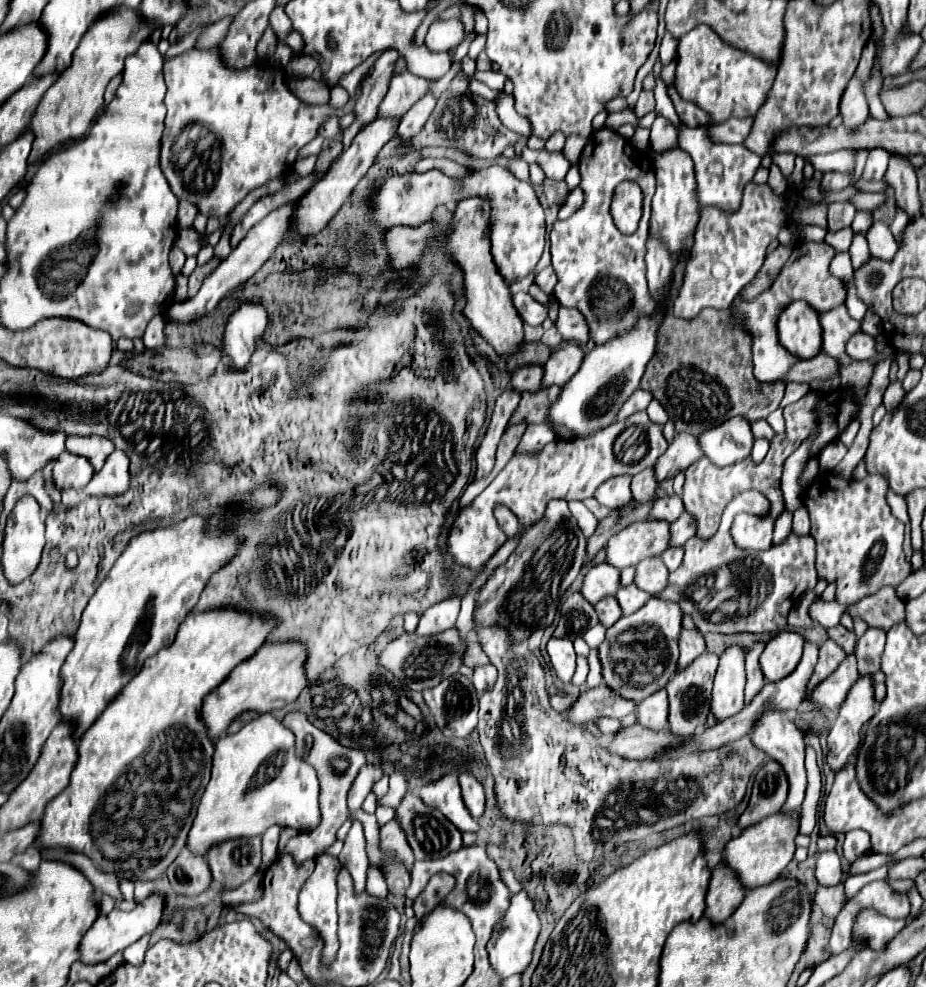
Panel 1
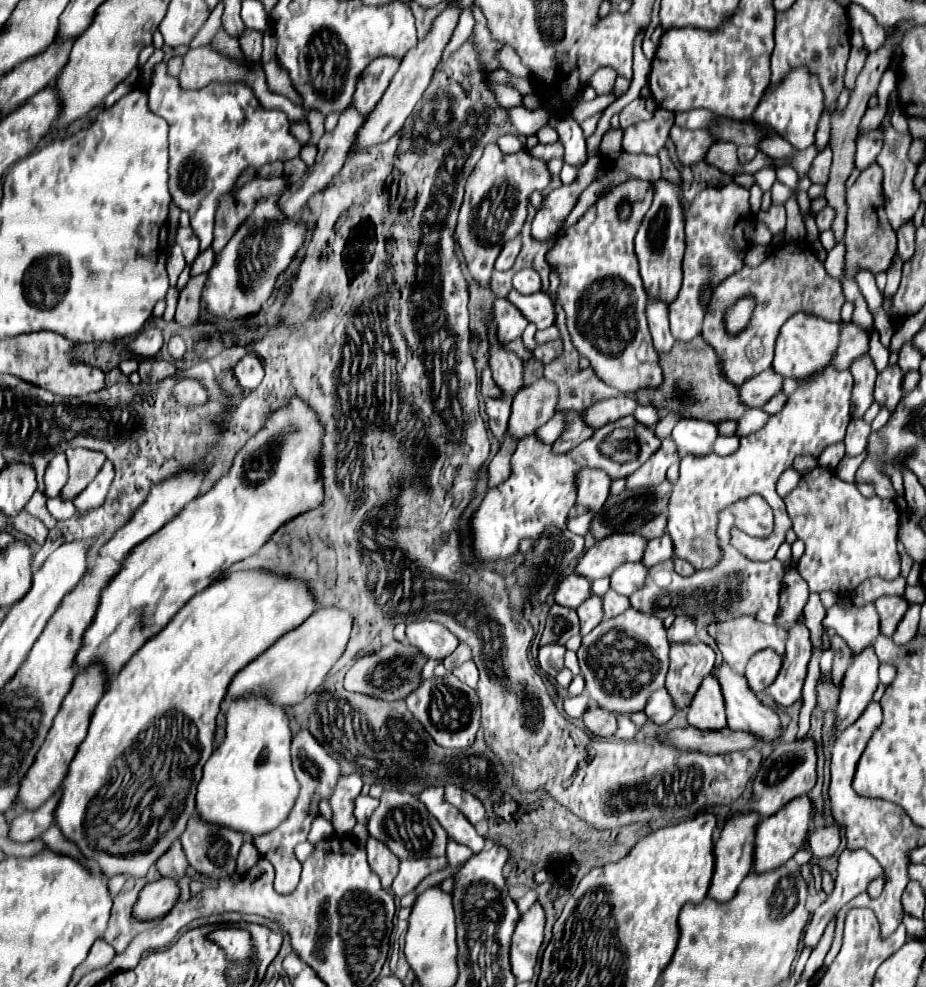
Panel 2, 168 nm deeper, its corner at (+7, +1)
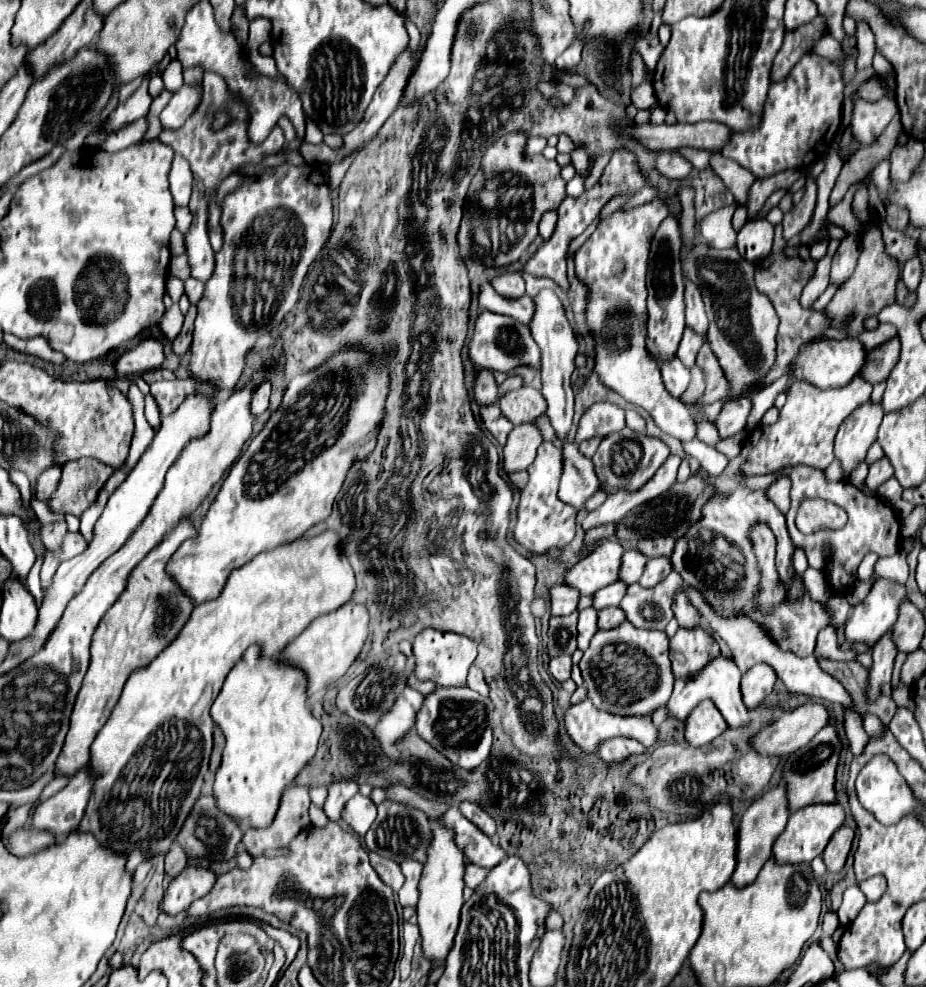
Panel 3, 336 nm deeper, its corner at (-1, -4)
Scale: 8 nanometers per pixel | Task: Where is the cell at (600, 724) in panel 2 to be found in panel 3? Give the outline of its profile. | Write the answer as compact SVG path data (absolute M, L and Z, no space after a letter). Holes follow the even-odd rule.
M617 736L617 738L611 738L611 740L603 740L603 744L599 746L599 756L605 762L621 762L631 754L641 754L643 750L645 748L637 740Z

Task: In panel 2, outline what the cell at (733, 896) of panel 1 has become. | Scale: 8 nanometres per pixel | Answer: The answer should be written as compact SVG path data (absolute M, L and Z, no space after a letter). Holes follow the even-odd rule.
M743 811L743 813L735 813L729 817L729 821L725 823L721 837L715 843L715 875L709 887L709 897L717 899L717 901L729 901L735 897L739 883L747 877L747 873L751 871L753 865L753 853L755 853L755 829L761 821L761 815L757 811Z

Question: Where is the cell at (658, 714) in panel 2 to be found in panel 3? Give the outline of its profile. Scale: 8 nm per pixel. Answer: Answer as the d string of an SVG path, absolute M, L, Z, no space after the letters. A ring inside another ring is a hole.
M719 656L715 658L711 664L707 664L697 676L689 678L689 680L681 680L677 678L675 680L675 688L673 688L673 694L667 702L667 710L669 710L669 718L677 718L677 720L685 720L693 708L705 700L705 698L711 698L715 702L715 706L719 708L719 712L723 714L725 722L729 724L729 728L741 728L745 724L749 724L751 720L751 710L743 704L743 694L741 694L741 672L737 668L737 664L731 660L731 658L725 658L725 656Z

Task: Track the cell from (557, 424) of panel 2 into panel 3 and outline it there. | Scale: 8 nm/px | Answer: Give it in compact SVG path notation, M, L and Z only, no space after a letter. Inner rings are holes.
M593 404L579 422L577 428L577 436L575 436L575 444L579 446L583 440L589 440L593 436L607 436L611 432L619 432L625 428L625 410L615 406L615 404Z

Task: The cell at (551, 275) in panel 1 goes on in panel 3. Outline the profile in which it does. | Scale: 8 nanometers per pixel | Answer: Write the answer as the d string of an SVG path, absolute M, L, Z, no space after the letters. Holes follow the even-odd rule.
M505 272L503 276L491 280L491 286L501 296L523 296L525 294L525 280L519 272Z

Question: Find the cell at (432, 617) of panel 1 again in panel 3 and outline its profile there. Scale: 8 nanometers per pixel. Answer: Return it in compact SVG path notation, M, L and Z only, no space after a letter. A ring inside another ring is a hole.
M425 628L413 638L413 654L415 654L415 676L419 680L433 680L437 686L465 686L467 670L477 656L477 644L461 634L443 632Z

